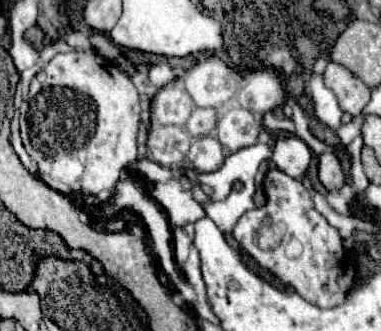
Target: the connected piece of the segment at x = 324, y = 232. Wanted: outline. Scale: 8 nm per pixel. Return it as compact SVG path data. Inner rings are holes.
M271 166L263 185L268 199L265 206L245 212L241 220L233 226L233 238L241 244L241 248L247 254L251 254L257 260L261 268L273 272L281 282L291 286L307 302L317 304L321 308L341 304L353 288L355 274L351 272L351 264L345 262L343 242L337 236L337 230L331 228L327 220L313 210L309 192L295 178ZM267 220L283 220L283 224L287 224L285 236L275 250L261 250L255 244L255 234Z

